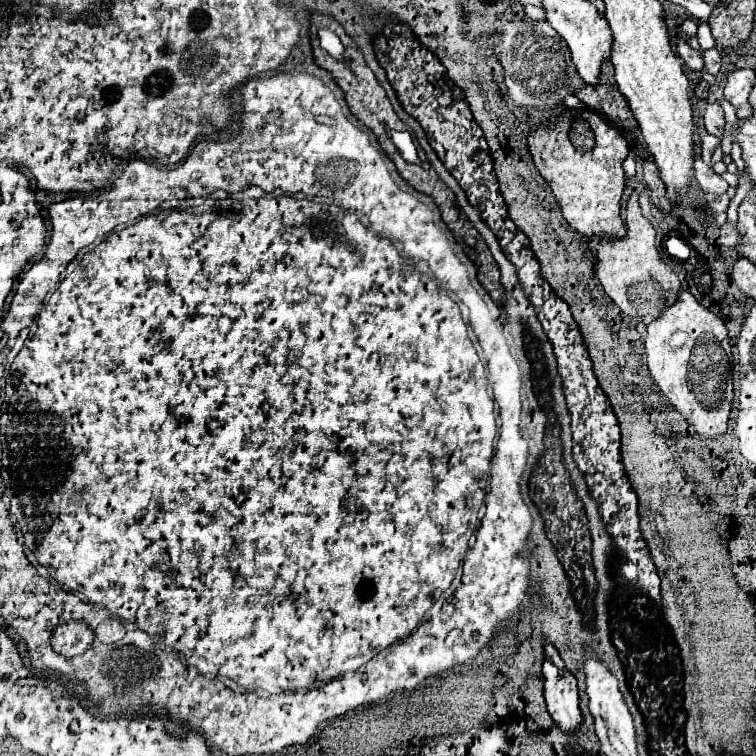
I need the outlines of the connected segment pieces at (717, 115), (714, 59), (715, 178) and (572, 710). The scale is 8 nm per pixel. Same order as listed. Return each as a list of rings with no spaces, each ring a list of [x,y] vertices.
[[[718,102],[706,107],[703,119],[707,132],[718,137],[718,139],[722,139],[722,135],[724,135],[724,111]]]
[[[708,49],[704,53],[704,67],[710,75],[716,75],[720,69],[720,51],[718,49]]]
[[[696,157],[694,161],[694,177],[704,193],[722,195],[726,191],[726,185],[720,185],[720,175],[716,175],[712,167],[702,161],[702,157]]]
[[[552,643],[544,645],[544,653],[542,675],[548,713],[562,727],[562,731],[578,731],[582,713],[578,707],[576,677],[564,667],[564,661]]]

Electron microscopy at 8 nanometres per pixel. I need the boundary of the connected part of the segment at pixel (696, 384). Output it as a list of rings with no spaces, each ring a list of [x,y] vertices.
[[[680,291],[676,303],[648,325],[644,345],[652,377],[682,417],[696,427],[700,437],[722,435],[726,431],[734,397],[732,351],[724,321],[704,309],[688,291]]]

